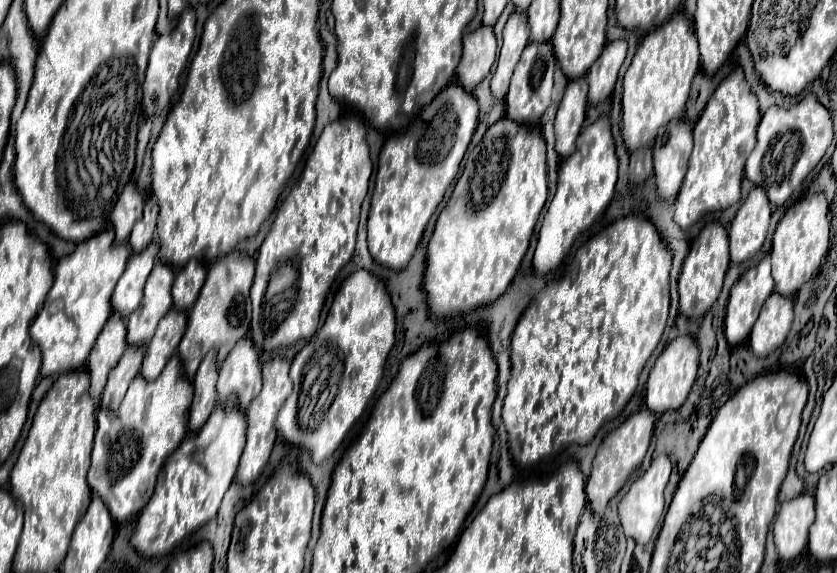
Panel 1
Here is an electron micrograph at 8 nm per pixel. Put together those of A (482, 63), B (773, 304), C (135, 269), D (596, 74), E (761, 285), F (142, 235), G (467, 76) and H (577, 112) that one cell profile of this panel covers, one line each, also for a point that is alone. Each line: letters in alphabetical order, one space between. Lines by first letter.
A G
B
C
D
E
F
H

